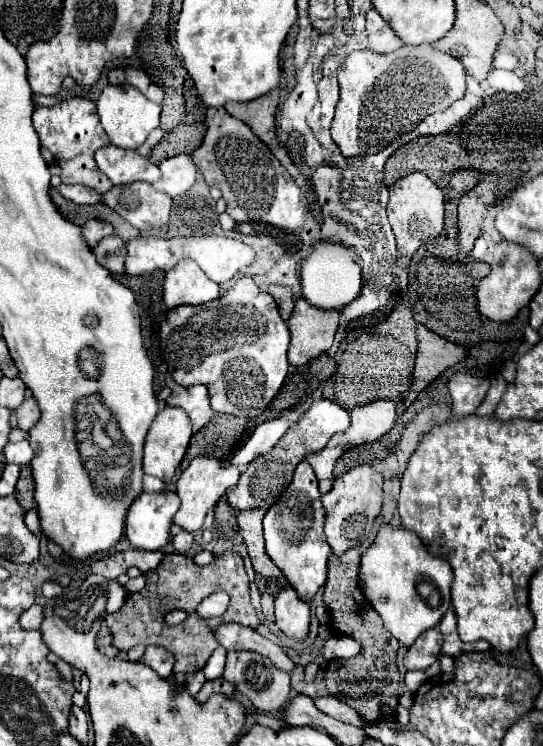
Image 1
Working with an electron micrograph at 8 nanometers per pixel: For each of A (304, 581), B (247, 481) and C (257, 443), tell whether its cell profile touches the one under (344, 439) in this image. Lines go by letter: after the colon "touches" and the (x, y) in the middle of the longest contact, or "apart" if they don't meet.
A: touches (315, 475)
B: touches (331, 437)
C: apart

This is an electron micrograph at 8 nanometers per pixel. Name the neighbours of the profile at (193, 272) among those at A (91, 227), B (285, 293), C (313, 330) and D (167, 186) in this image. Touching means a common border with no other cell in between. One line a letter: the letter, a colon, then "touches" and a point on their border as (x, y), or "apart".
A: apart
B: apart
C: apart
D: apart

